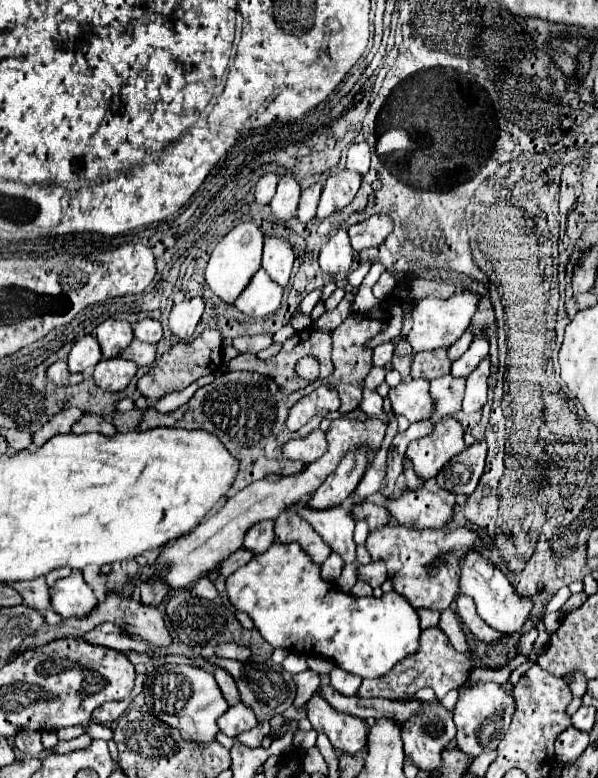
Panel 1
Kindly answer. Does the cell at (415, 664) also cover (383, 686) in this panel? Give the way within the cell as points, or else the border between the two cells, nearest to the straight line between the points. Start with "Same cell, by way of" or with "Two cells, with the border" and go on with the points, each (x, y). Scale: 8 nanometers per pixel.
Same cell, by way of (394, 673)

